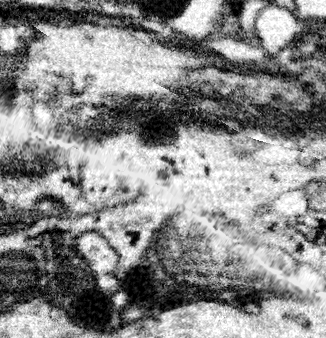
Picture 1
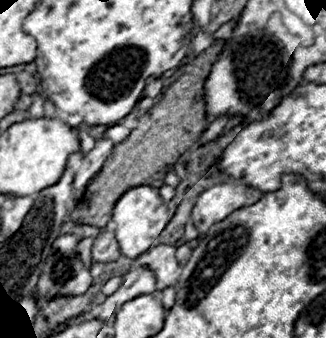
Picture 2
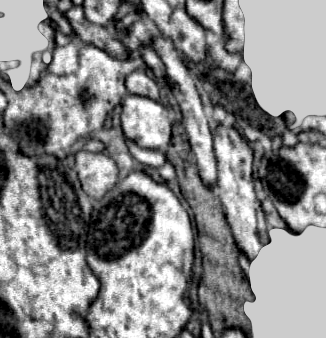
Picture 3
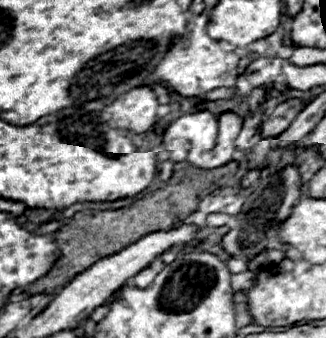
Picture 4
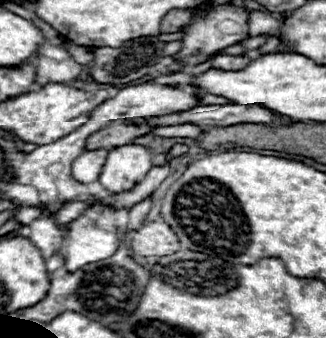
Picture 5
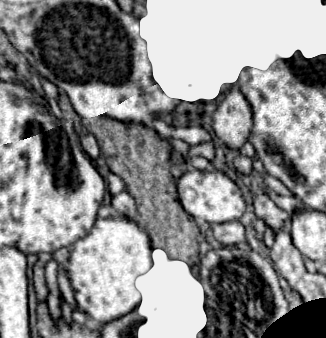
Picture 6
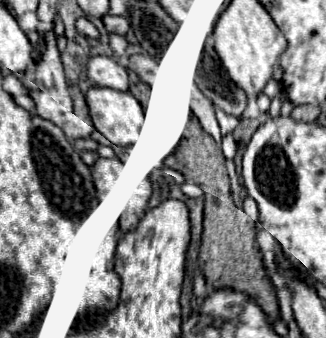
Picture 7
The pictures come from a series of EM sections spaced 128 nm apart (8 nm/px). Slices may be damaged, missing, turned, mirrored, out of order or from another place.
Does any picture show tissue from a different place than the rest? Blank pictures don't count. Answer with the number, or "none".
1

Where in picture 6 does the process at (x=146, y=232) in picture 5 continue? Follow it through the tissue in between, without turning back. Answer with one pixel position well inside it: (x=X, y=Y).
(x=231, y=121)

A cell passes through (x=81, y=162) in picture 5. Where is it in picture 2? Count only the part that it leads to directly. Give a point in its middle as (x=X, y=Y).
(x=105, y=248)

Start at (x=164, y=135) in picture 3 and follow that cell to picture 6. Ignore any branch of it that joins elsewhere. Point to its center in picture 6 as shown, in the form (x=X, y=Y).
(x=209, y=194)

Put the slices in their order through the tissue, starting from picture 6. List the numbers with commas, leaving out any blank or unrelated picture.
6, 2, 7, 4, 3, 5

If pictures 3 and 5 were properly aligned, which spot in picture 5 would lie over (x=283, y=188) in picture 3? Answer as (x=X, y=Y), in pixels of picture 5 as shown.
(x=201, y=57)

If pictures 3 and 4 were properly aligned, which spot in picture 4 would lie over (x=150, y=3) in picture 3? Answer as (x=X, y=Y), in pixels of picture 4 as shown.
(x=314, y=128)

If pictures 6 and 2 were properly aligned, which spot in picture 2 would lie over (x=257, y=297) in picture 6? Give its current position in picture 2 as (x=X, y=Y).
(x=54, y=300)

